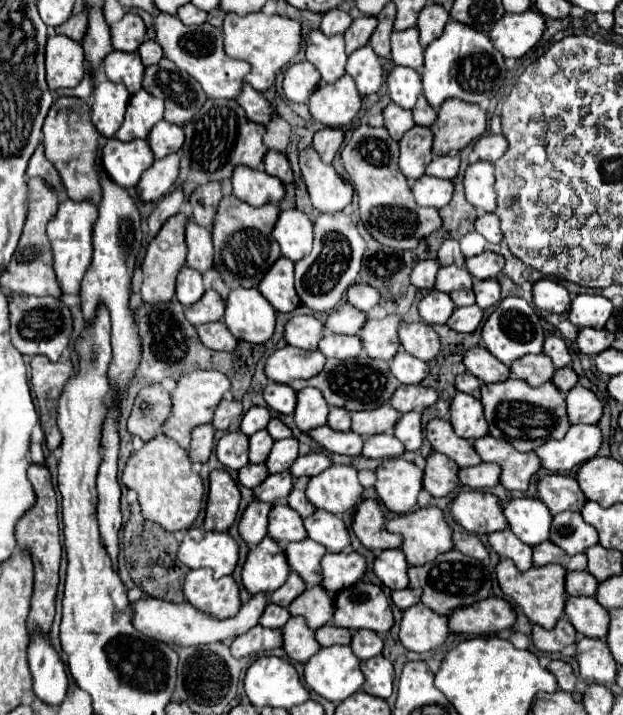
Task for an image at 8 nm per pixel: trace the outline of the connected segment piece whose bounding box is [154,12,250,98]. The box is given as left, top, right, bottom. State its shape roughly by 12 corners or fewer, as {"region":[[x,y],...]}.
{"region":[[154,16],[164,56],[208,98],[240,94],[250,64],[226,56],[220,28]]}

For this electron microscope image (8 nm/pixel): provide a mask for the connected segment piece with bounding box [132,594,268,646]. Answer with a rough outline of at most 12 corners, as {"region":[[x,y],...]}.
{"region":[[266,594],[228,620],[188,602],[132,604],[134,628],[154,640],[198,646],[236,638],[258,624]]}

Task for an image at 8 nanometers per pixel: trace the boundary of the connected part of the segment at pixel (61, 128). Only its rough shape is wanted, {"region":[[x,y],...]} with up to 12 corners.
{"region":[[56,98],[44,154],[68,198],[98,204],[100,134],[90,106]]}

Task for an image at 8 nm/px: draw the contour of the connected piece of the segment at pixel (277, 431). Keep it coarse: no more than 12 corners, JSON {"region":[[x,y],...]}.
{"region":[[272,418],[266,430],[274,440],[292,436],[282,420]]}

